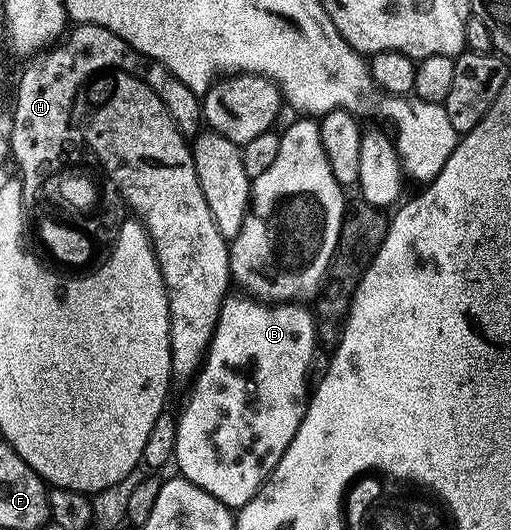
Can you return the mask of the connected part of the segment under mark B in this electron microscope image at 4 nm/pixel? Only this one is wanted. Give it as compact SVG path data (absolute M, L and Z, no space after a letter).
M229 293L224 296L224 304L218 317L218 325L214 329L212 344L208 347L208 353L204 356L204 362L199 371L195 372L196 384L192 387L192 392L188 395L188 400L184 403L184 412L178 415L177 441L174 463L180 466L179 474L185 479L189 479L198 489L210 493L218 501L222 501L229 509L239 509L251 502L260 488L272 478L272 470L280 464L290 441L294 441L294 433L298 433L298 425L302 425L302 417L308 408L310 398L310 383L308 387L308 370L312 367L312 354L318 351L318 340L316 338L316 316L307 306L299 302L271 303L261 301L248 293L235 295Z

